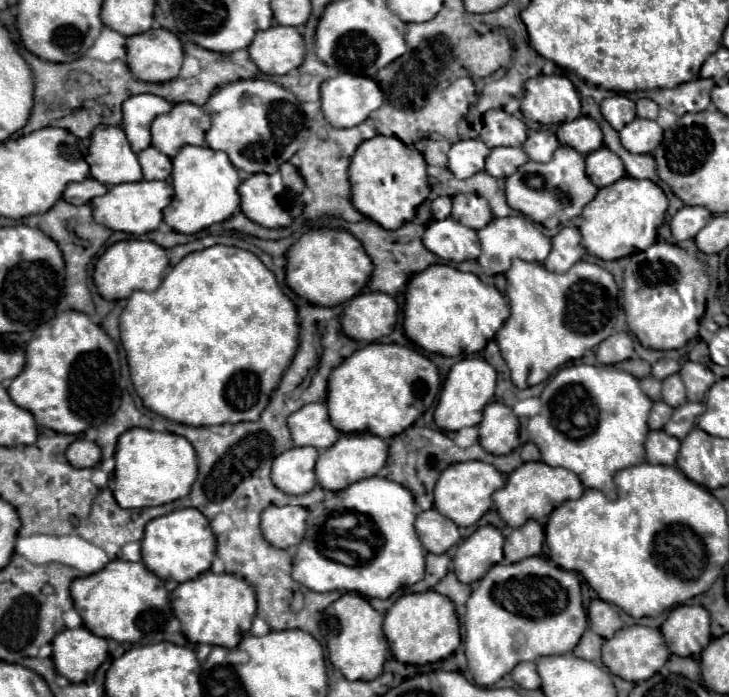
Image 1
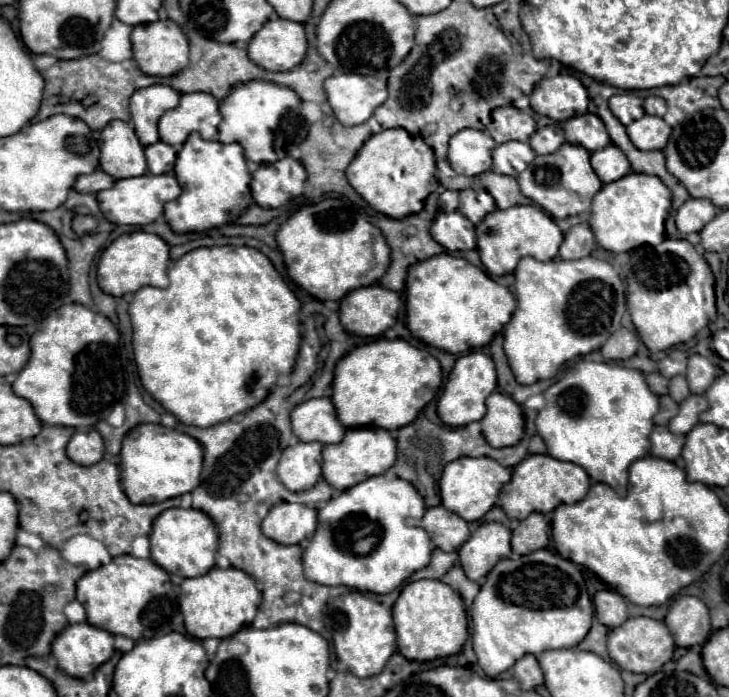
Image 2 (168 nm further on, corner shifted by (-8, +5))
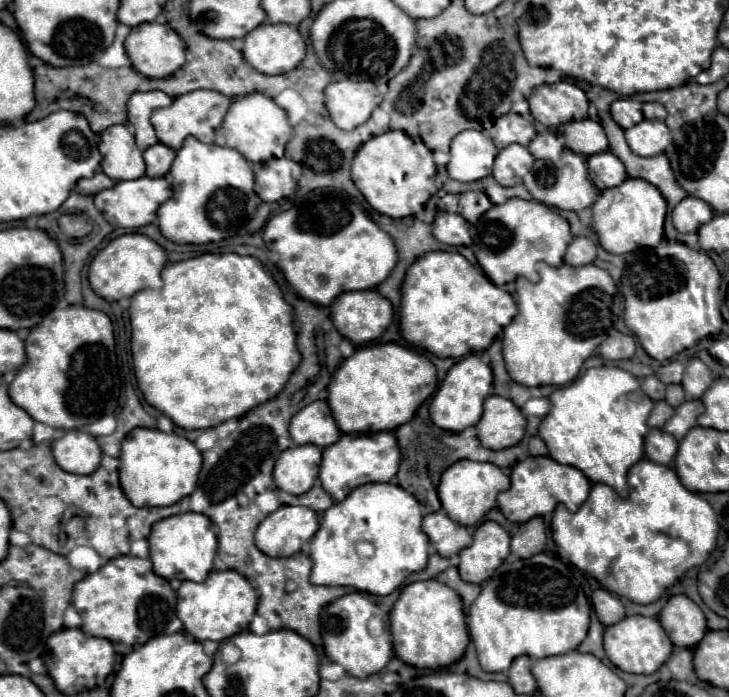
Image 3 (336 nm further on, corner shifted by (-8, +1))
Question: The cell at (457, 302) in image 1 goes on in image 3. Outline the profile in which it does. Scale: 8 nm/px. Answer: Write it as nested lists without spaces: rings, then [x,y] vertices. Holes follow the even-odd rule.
[[[430,251],[418,257],[406,271],[402,283],[402,337],[436,357],[460,359],[468,353],[488,349],[494,337],[514,319],[514,313],[518,309],[512,295],[498,289],[482,269],[468,263],[460,253]]]

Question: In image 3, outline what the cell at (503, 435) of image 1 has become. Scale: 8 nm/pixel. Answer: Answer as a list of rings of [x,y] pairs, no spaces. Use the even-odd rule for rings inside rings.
[[[490,395],[484,401],[484,415],[476,425],[478,439],[486,449],[506,449],[520,443],[526,429],[526,417],[506,397]]]

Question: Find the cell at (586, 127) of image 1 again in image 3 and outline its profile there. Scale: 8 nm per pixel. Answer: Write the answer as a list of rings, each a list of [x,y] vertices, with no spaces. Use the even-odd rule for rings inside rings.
[[[592,119],[582,121],[570,121],[562,127],[566,147],[580,155],[596,155],[608,149],[606,145],[606,133],[600,123]]]

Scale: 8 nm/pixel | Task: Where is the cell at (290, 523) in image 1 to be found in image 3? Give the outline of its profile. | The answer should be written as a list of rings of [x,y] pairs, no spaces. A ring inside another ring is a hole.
[[[282,505],[278,511],[270,513],[256,529],[256,545],[264,553],[270,553],[272,557],[288,557],[300,551],[302,543],[310,541],[314,533],[318,531],[318,513],[308,507],[290,507]]]

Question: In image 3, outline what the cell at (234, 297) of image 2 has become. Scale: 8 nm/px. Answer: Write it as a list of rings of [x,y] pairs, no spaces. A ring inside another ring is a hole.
[[[204,253],[200,257],[192,257],[180,263],[168,263],[162,271],[162,289],[142,289],[132,297],[130,305],[130,325],[132,325],[132,361],[134,361],[134,373],[138,379],[138,387],[144,395],[144,399],[156,407],[160,413],[168,415],[178,427],[182,429],[210,429],[216,427],[232,417],[242,417],[262,401],[268,401],[270,397],[276,397],[286,381],[290,379],[292,371],[298,367],[302,355],[296,349],[296,335],[292,329],[292,307],[284,301],[280,287],[274,283],[272,275],[264,269],[264,265],[256,257],[242,257],[236,253],[224,253],[224,255],[212,255]]]

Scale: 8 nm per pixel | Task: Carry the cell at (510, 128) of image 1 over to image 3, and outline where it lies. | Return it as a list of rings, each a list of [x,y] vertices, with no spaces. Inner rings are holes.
[[[506,113],[494,121],[490,129],[490,137],[498,149],[504,149],[512,143],[528,145],[536,135],[534,125],[518,113]]]

